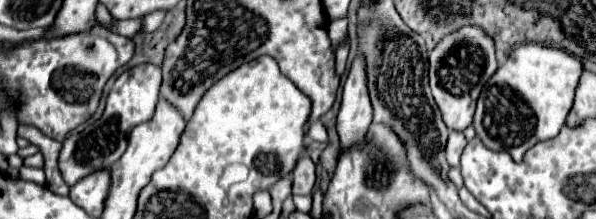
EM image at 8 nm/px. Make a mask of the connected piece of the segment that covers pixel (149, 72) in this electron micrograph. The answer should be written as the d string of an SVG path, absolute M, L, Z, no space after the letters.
M153 64L136 65L124 71L116 79L106 99L104 115L98 121L94 121L92 125L88 125L82 133L70 133L64 141L58 165L60 165L60 173L66 185L72 187L82 177L88 177L102 169L110 169L122 157L122 153L128 147L130 131L136 125L146 123L154 117L160 83L162 83L162 69Z

